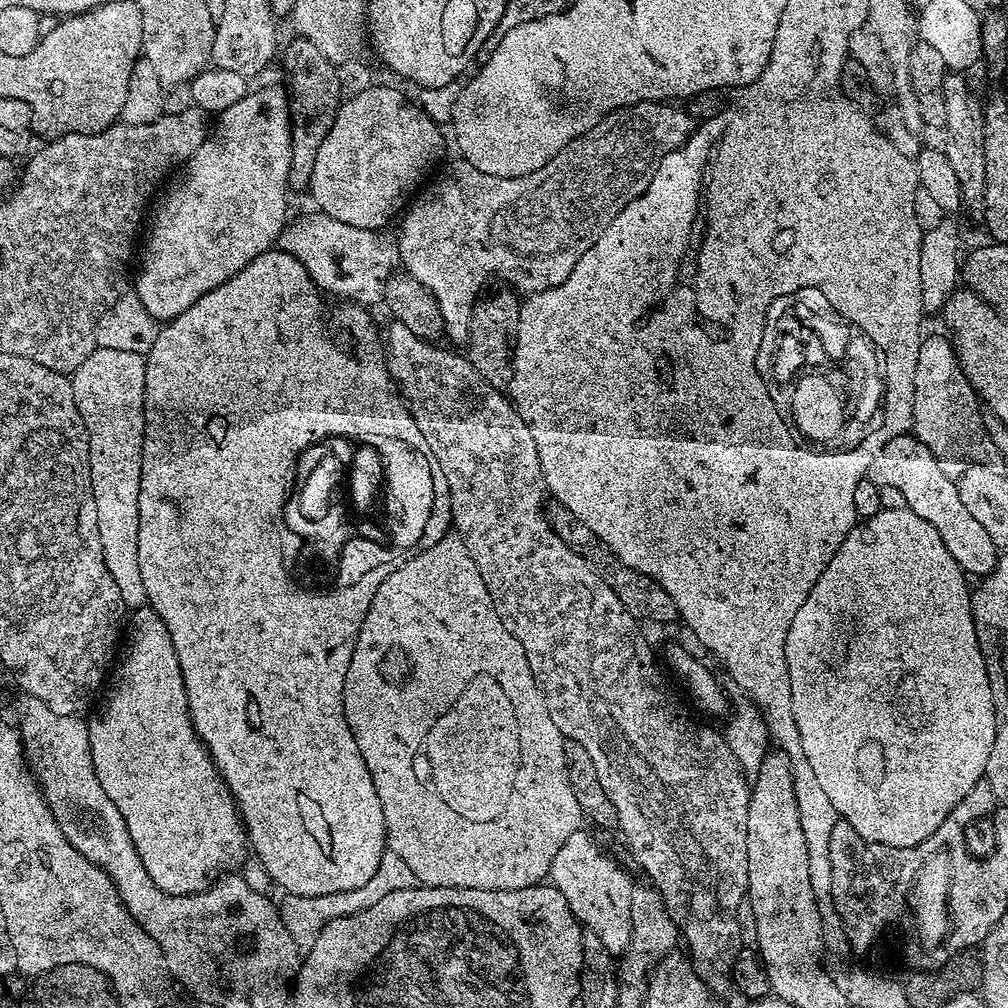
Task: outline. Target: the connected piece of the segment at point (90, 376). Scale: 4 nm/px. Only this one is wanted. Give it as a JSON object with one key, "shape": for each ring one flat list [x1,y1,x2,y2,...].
{"shape":[[97,347,70,376,74,402,88,435,102,558,106,558,106,570,110,570,110,578,114,578,114,586,118,586,121,605,128,610,145,607,148,602,142,570,138,567,138,490,142,482,146,386,144,361,145,357,139,352]]}

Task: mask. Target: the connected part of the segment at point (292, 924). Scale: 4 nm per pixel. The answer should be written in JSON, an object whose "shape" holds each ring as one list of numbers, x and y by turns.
{"shape":[[386,850,374,878,370,878,366,886,358,886,358,890,346,890,342,894,324,894,314,898,288,896,285,904,279,905,280,917,290,933,290,938,294,938,294,946,300,949,301,953,307,954,314,946,318,934,322,934,322,930,330,926,330,922,334,922,336,918,346,918,350,914,370,910,370,906,375,906,381,898,386,898,386,894,394,894,396,890,410,890,417,887,417,884,416,876,410,874,410,866,406,866,406,862,398,858,398,854]]}

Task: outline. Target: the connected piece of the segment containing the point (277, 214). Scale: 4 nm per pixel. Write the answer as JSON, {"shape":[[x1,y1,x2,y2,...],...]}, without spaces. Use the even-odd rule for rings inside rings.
{"shape":[[260,88,249,91,248,95,242,98,242,102,234,102,225,112,219,113,215,117,216,129,209,131,205,135,202,146,183,165,184,181,176,184,164,196,164,201,160,204,160,213,156,216,156,221,152,224,152,229,148,232,148,237,143,237,142,248,144,244,144,253,139,253,138,264,140,260,140,269,134,272,134,291,137,298,142,302,142,306,158,322,167,322,173,320,182,310,194,306,202,294,214,290,222,282,226,282,234,274,238,274,254,258,258,258,263,252,269,251,277,243,280,232,283,231,288,215,288,184,292,175,292,126,290,123,290,112,286,107,286,92,280,88]]}

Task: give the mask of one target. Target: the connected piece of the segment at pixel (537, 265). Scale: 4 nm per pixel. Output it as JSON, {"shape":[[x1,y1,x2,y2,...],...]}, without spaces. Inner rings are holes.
{"shape":[[659,100,628,104,625,108,619,108,618,111,604,116,593,128,587,128,578,138,574,138,566,146,562,146,562,150,558,150,558,154,551,156,541,168,530,174,522,174,518,178,498,178,494,174,482,174,482,170,470,166,463,158,456,158,453,164,446,165,436,177,433,175,415,193,414,199,407,205,403,215,399,217,400,236,397,235,395,241,400,251,403,271,409,272,414,278,418,278,418,282,422,282,424,289,429,292,440,307,440,314,444,323,443,335,449,336,452,340,460,340,460,342,467,341,468,327,472,321,472,310,477,301,481,299,482,293,485,291,483,288,487,286,488,280,501,280,504,283,501,285,520,294,550,290,554,286,566,282,566,278,570,276,570,270,574,270,574,266,578,266,578,258,582,258,582,254,586,254,586,250,590,250,590,246,602,234,602,230,606,230,606,226,610,226,610,222,614,222,618,213,630,202,634,202,634,198,642,195,646,186,650,186,650,176,656,173,656,167,662,162,662,158,666,158,666,154,681,148,696,131,697,121,692,121,691,114,683,112,680,108,683,107,672,102,661,102],[624,167,628,167,628,172,632,176,620,176,624,172]]}

